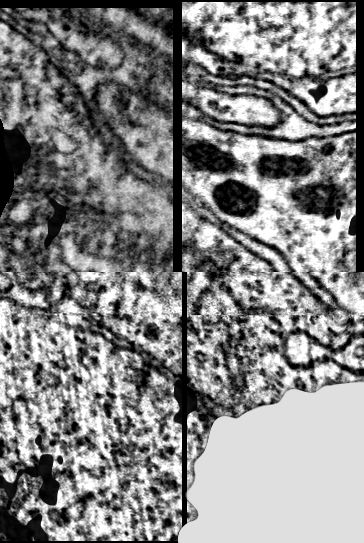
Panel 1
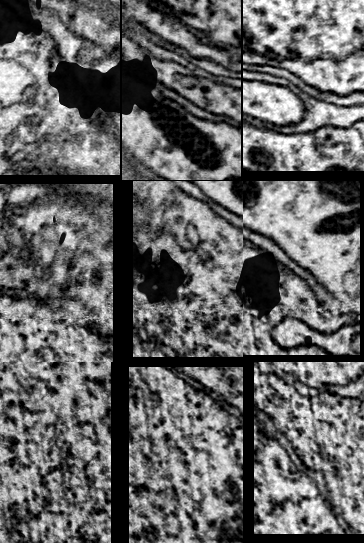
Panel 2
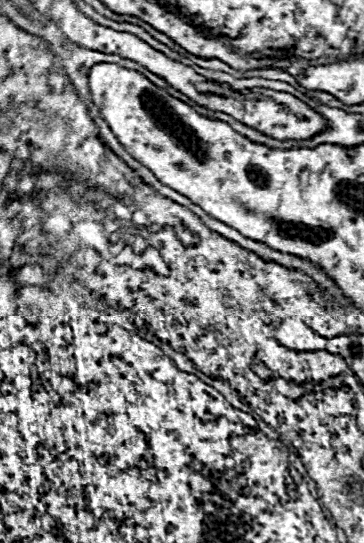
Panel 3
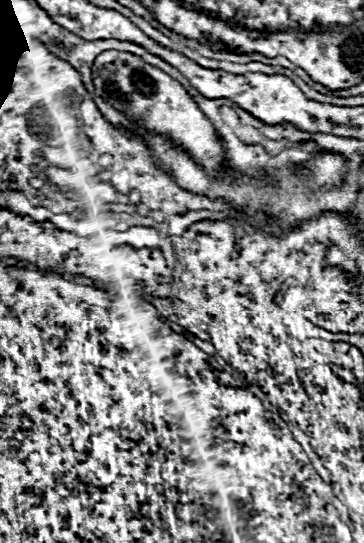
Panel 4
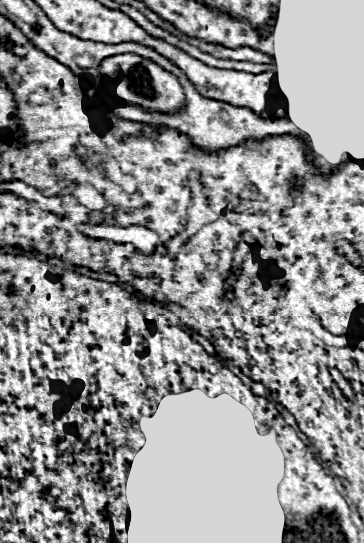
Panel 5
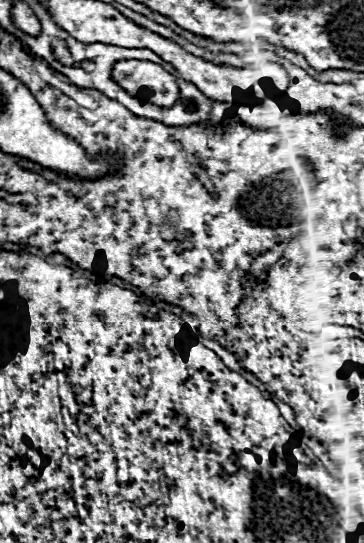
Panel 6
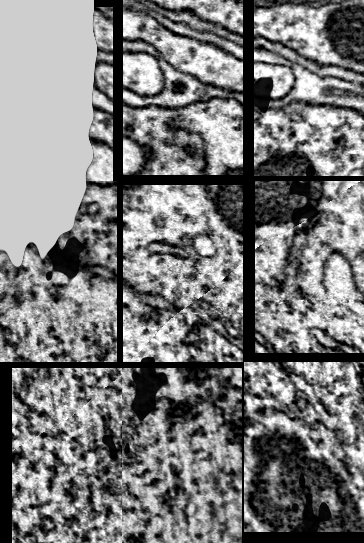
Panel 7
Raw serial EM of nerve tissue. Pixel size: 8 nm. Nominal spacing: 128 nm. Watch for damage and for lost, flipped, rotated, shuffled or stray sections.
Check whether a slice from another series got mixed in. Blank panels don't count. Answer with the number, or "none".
none

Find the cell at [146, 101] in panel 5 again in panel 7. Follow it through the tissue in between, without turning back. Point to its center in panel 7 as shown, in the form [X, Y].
[139, 72]

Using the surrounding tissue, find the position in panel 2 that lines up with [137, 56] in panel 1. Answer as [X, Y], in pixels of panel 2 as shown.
[144, 48]

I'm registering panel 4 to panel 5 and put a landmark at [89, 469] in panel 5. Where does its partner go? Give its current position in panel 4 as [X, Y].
[91, 474]

